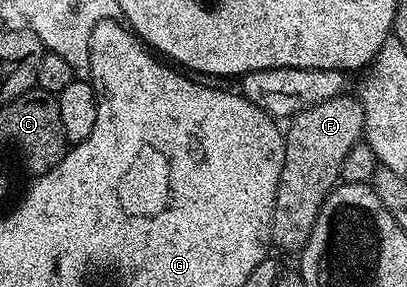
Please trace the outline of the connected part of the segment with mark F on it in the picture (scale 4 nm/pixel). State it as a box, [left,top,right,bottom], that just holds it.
[271,92,365,251]

